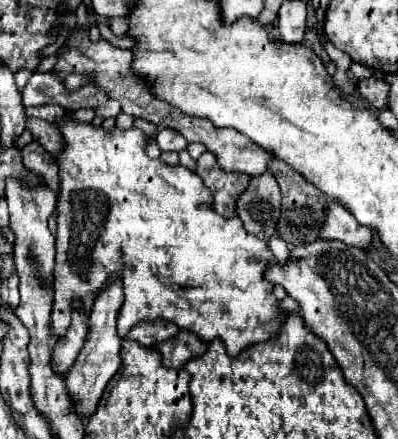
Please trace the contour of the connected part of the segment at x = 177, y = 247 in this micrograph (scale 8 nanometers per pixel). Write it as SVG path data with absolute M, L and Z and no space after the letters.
M69 116L57 120L57 126L63 130L63 138L65 138L65 150L57 156L57 162L59 162L59 174L61 174L61 194L59 194L59 200L57 200L57 256L55 256L55 270L53 270L53 276L55 276L55 302L53 302L53 310L51 310L51 334L57 336L57 338L63 338L67 334L67 328L71 324L71 312L73 312L73 302L75 300L81 300L81 310L85 310L85 314L91 312L93 308L93 300L97 298L97 294L107 288L115 278L121 278L123 282L123 292L125 292L125 300L123 300L123 306L119 310L119 318L117 318L117 334L121 338L125 338L129 334L129 330L139 324L139 322L155 322L155 320L167 320L167 322L173 322L177 328L181 330L189 330L189 332L195 332L201 342L211 342L213 338L221 338L221 342L225 344L225 350L229 356L237 356L241 350L245 350L247 346L253 346L257 342L269 342L271 338L275 340L283 322L285 322L285 316L287 312L281 308L281 302L275 298L273 294L273 284L267 282L263 278L265 270L271 266L271 264L279 264L281 262L273 256L273 252L269 250L267 242L255 234L249 234L245 228L243 228L243 222L239 216L235 218L223 218L219 216L215 210L213 210L213 196L209 192L209 188L205 188L205 184L201 182L201 178L183 168L181 164L179 166L169 166L165 164L163 160L151 160L147 154L145 154L145 144L147 144L147 136L137 130L137 128L129 128L129 130L119 130L115 128L113 134L111 132L105 132L101 126L95 128L93 124L85 124L85 122L73 122Z

